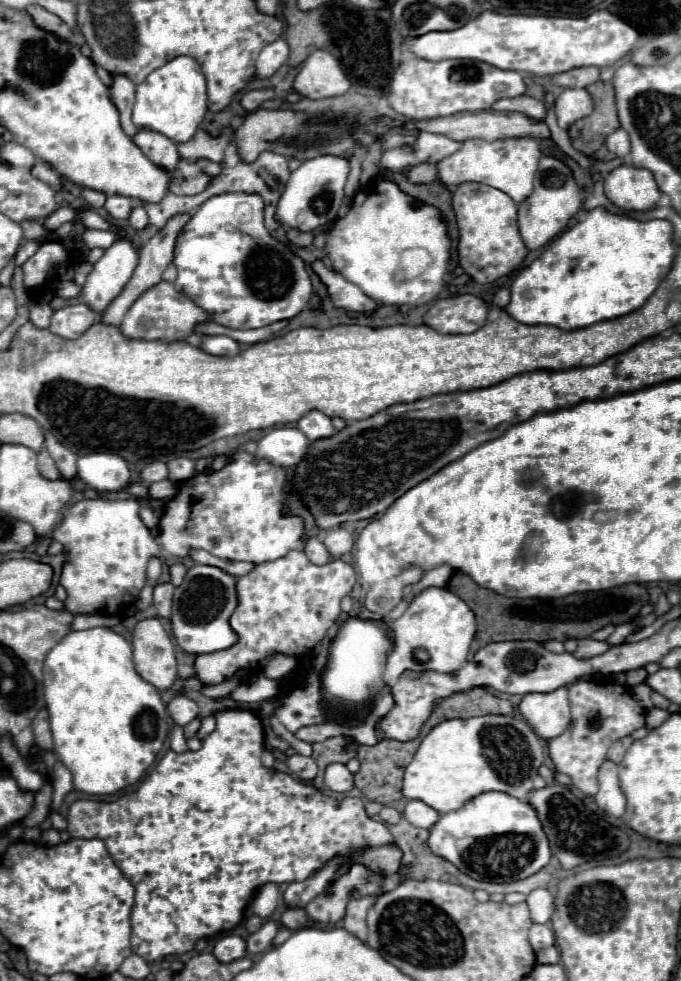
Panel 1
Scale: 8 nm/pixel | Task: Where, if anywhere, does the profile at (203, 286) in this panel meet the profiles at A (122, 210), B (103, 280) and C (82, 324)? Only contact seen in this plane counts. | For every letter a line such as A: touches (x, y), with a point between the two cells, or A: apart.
A: apart
B: apart
C: apart

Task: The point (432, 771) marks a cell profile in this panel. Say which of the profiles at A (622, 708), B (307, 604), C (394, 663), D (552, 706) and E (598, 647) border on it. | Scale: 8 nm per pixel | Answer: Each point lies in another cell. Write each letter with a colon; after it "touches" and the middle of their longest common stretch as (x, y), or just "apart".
A: touches (547, 750)
B: apart
C: apart
D: touches (531, 727)
E: apart

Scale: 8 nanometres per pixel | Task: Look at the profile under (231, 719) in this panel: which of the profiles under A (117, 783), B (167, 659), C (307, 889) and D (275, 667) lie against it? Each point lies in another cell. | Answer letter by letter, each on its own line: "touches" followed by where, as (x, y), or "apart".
A: touches (149, 769)
B: apart
C: touches (317, 871)
D: apart

